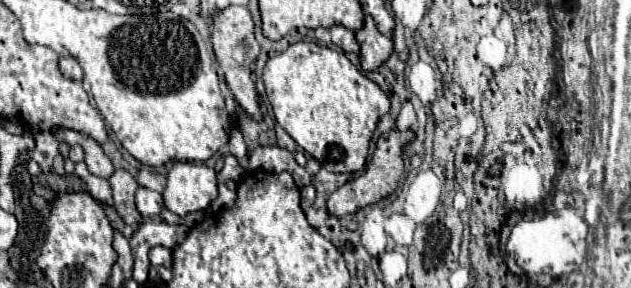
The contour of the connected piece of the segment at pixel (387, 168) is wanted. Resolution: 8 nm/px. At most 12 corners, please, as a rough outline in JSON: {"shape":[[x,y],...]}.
{"shape":[[411,130],[381,134],[371,162],[327,200],[341,218],[393,194]]}

